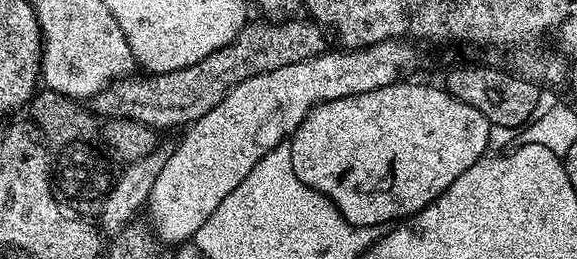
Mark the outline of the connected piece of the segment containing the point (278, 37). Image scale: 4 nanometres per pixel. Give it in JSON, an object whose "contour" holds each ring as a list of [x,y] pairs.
{"contour":[[[248,20],[234,41],[213,51],[195,65],[168,73],[153,73],[150,76],[120,77],[90,98],[90,108],[100,118],[128,117],[137,123],[145,123],[156,131],[171,129],[174,125],[187,127],[213,111],[213,107],[221,103],[221,99],[225,99],[225,95],[233,91],[233,87],[245,83],[245,79],[253,79],[253,75],[265,75],[269,71],[277,71],[277,67],[289,67],[293,63],[308,61],[310,57],[328,52],[327,37],[323,34],[326,33],[324,26],[314,20],[262,20]]]}

